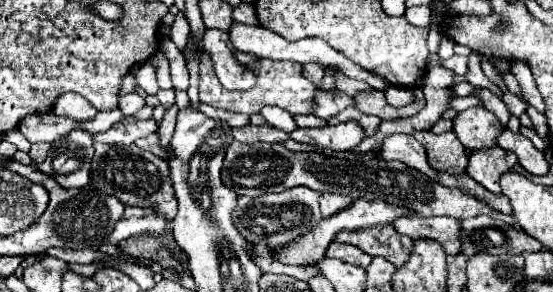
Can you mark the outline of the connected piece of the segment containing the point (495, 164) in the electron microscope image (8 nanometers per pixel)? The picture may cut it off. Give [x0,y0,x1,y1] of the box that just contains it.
[466,146,518,194]

